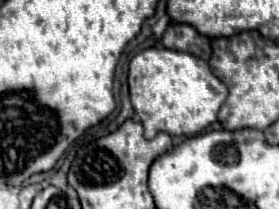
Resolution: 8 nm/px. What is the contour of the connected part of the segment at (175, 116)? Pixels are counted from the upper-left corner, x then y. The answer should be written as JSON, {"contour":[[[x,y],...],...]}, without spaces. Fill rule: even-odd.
{"contour":[[[150,47],[130,61],[130,99],[144,125],[144,137],[152,139],[164,131],[168,135],[196,135],[216,121],[218,109],[228,97],[228,87],[212,75],[208,61],[174,49]]]}

